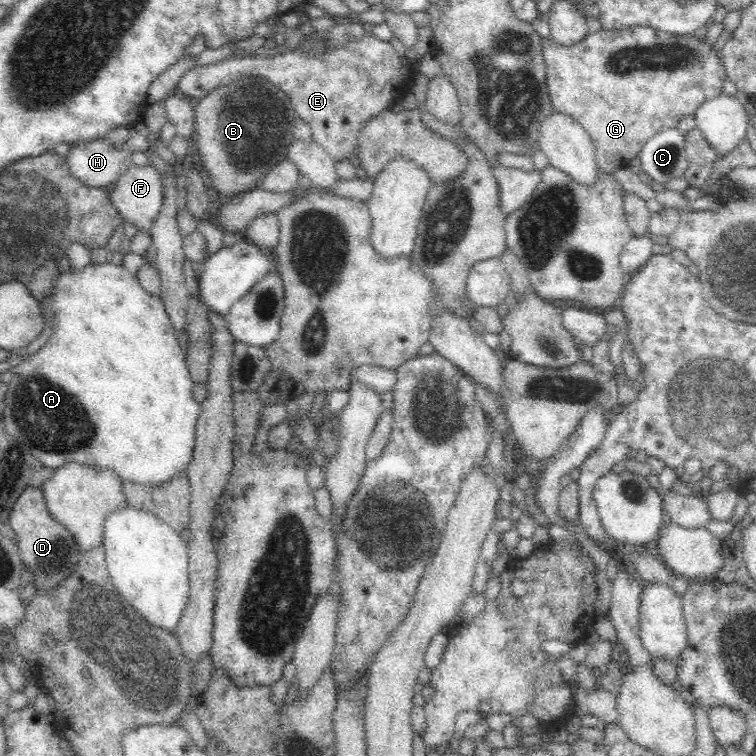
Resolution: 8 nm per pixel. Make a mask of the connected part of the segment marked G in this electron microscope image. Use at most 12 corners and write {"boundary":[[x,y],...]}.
{"boundary":[[701,34],[543,39],[554,113],[604,173],[722,92]]}

